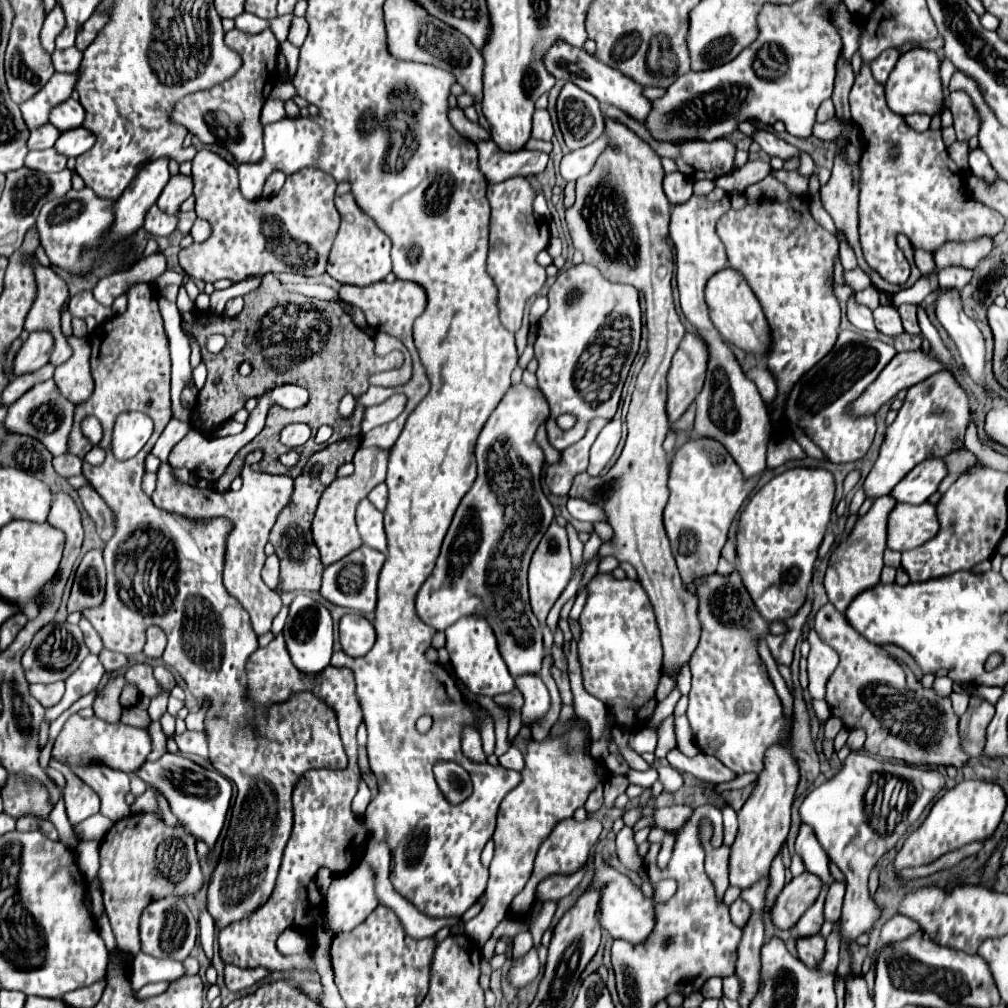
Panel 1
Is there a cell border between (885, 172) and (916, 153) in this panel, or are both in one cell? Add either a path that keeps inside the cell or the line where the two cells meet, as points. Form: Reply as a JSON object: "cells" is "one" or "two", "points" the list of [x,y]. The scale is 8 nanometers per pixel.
{"cells":"one","points":[[904,167]]}

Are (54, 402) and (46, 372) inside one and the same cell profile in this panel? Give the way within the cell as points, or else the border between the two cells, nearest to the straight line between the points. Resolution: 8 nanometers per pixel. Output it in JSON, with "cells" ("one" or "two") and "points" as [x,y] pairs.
{"cells":"two","points":[[8,406],[12,406],[12,403],[20,399],[33,386],[53,378]]}

